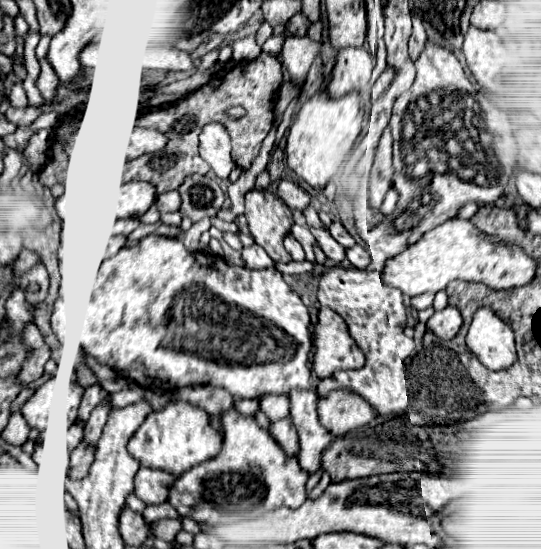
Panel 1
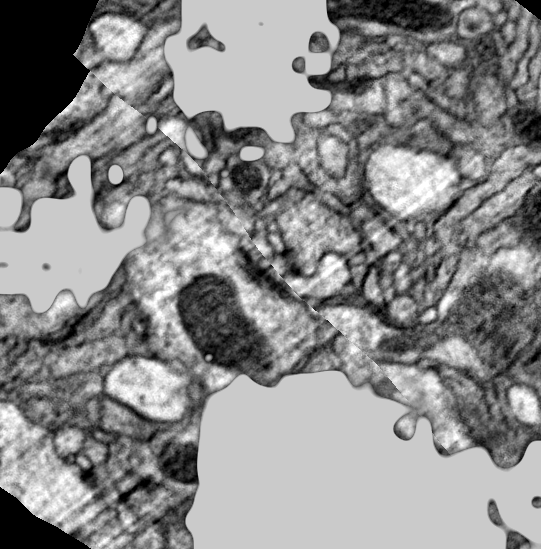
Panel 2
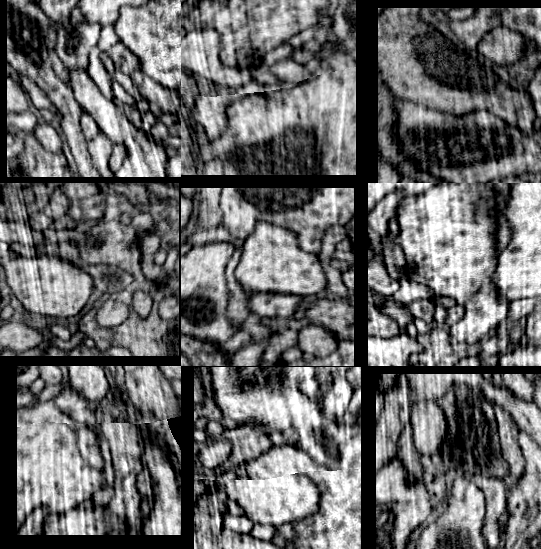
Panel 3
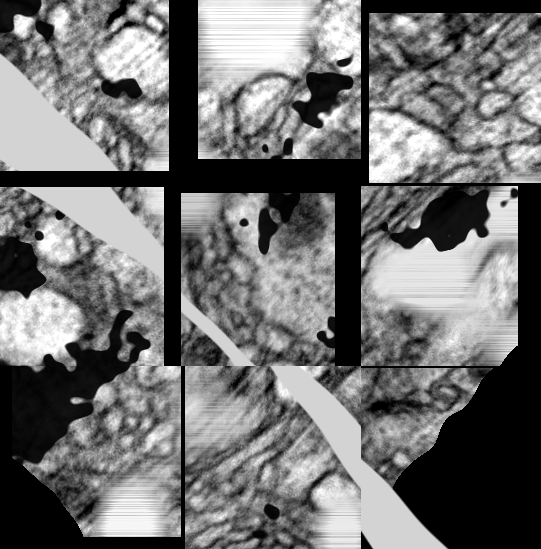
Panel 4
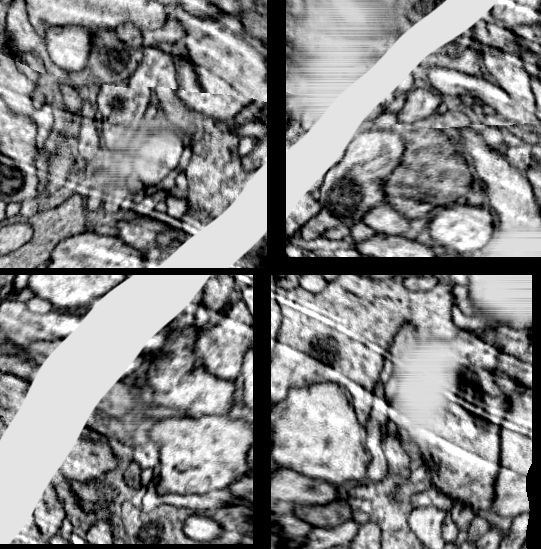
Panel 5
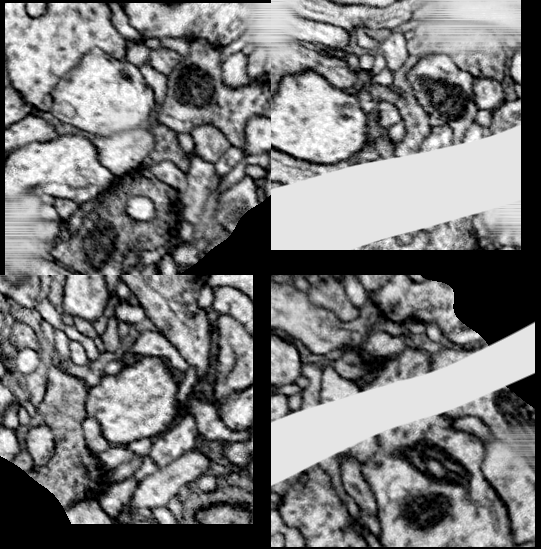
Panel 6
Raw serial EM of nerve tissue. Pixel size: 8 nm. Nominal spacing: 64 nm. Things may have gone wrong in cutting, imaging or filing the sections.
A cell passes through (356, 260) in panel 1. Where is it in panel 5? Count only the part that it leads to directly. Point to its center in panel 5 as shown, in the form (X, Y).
(112, 200)

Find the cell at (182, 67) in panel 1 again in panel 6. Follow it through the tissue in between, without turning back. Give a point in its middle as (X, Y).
(394, 49)

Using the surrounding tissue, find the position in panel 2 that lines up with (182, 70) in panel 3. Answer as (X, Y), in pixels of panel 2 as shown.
(333, 302)

